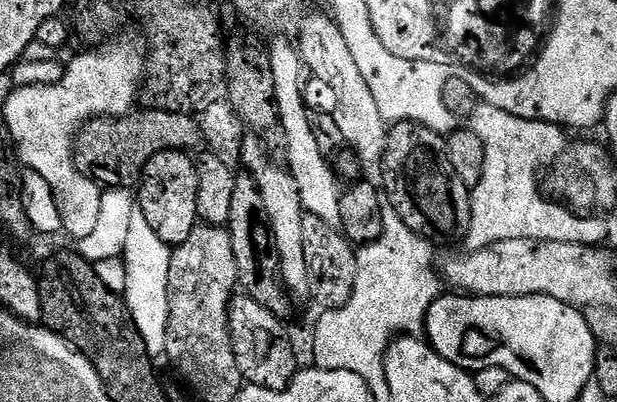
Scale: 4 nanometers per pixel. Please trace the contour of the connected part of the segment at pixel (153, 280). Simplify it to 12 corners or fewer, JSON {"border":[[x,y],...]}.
{"border":[[131,213],[123,293],[146,357],[165,356],[170,245]]}

